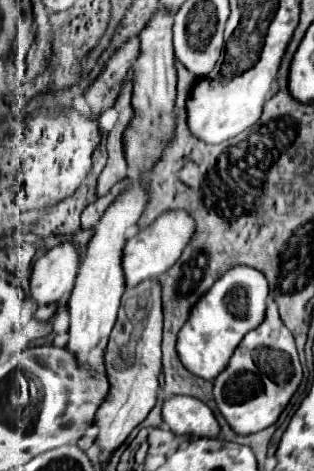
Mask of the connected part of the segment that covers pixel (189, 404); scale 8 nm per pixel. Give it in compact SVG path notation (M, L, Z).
M171 396L161 406L161 416L165 426L183 436L183 434L197 434L197 436L219 436L219 424L201 400L193 396Z

